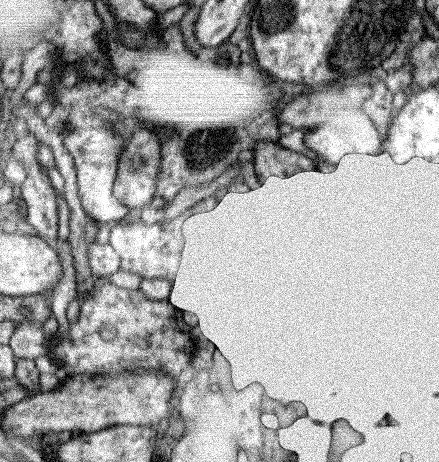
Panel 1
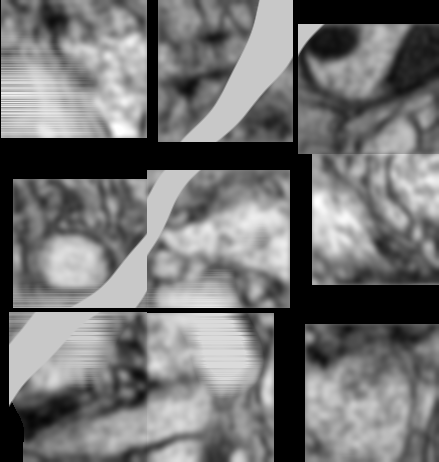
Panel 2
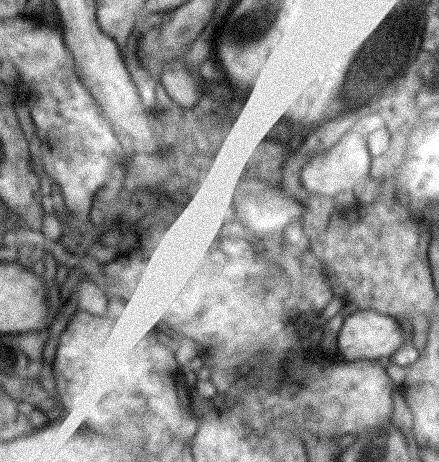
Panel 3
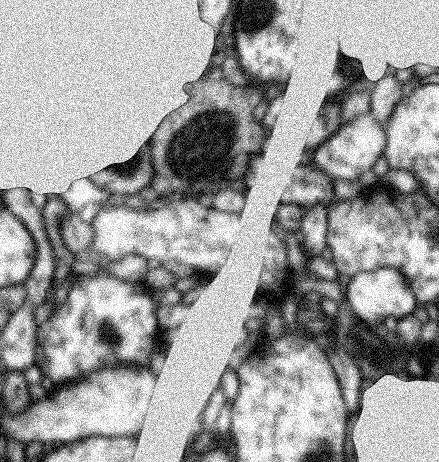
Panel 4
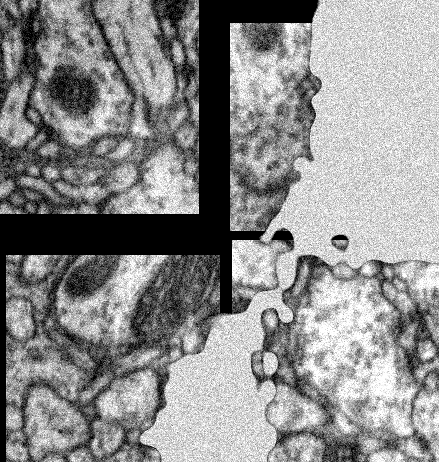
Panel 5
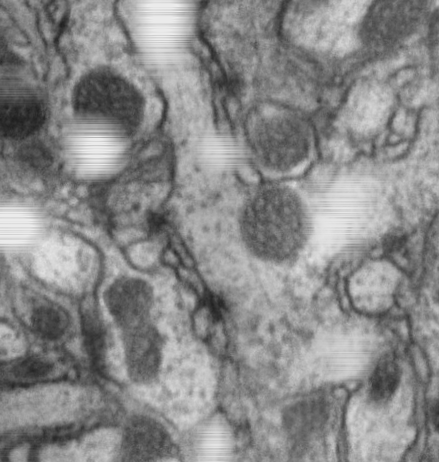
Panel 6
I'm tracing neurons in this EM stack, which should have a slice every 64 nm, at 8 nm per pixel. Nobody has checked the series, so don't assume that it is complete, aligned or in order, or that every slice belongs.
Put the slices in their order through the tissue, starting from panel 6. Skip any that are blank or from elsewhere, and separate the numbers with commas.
6, 5, 3, 2, 1, 4

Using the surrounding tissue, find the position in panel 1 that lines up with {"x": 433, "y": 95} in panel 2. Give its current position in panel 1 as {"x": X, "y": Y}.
{"x": 382, "y": 83}

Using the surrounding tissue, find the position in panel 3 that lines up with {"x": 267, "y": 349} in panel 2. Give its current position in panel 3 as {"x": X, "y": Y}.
{"x": 202, "y": 412}

